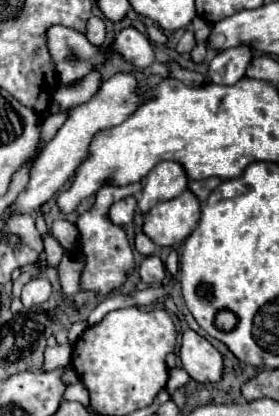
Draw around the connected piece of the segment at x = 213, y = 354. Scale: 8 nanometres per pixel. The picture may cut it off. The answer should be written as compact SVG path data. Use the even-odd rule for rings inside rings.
M187 328L183 332L179 358L183 364L183 370L201 384L207 382L219 382L223 376L223 358L221 354L211 346L211 342L203 336L199 336L195 330Z

